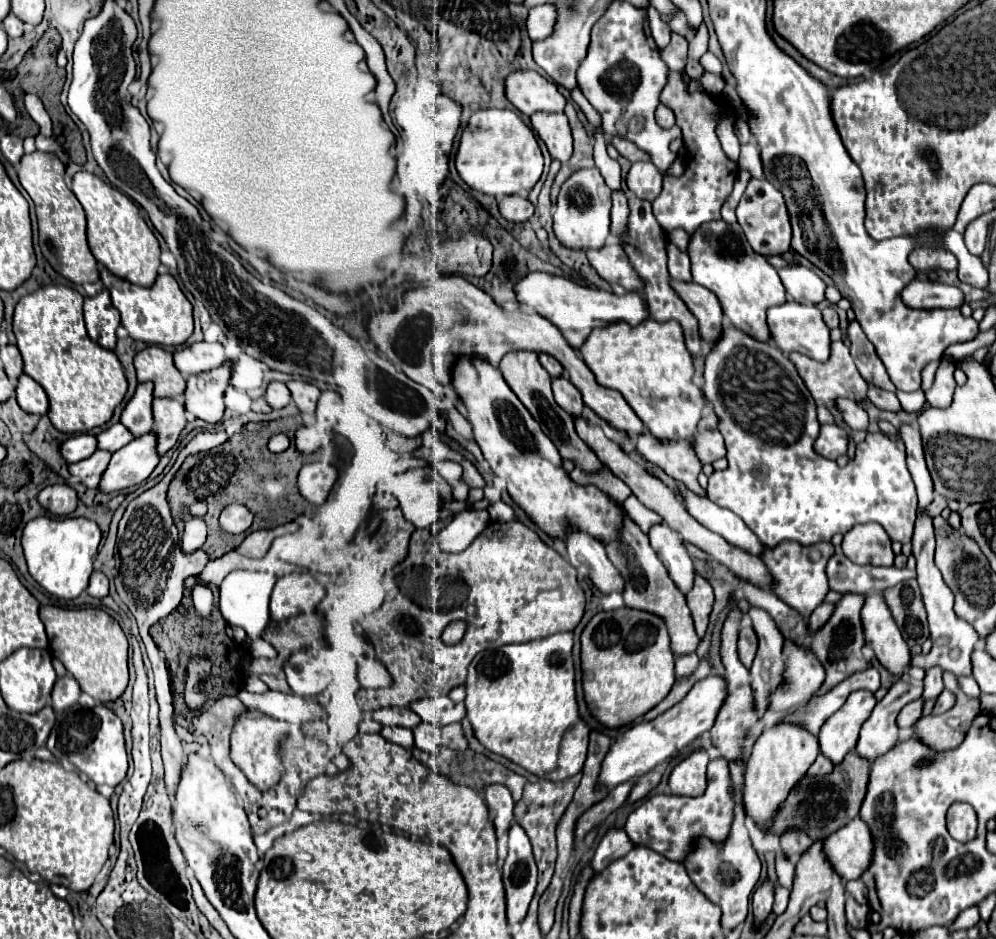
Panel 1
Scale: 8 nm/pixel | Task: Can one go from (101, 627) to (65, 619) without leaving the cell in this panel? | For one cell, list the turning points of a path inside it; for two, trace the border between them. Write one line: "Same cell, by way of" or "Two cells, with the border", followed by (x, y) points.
Same cell, by way of (82, 623)

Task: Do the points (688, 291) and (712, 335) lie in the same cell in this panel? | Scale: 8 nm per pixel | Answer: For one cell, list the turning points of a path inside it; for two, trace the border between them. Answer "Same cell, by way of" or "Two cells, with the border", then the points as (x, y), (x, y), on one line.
Same cell, by way of (693, 307), (703, 320)

